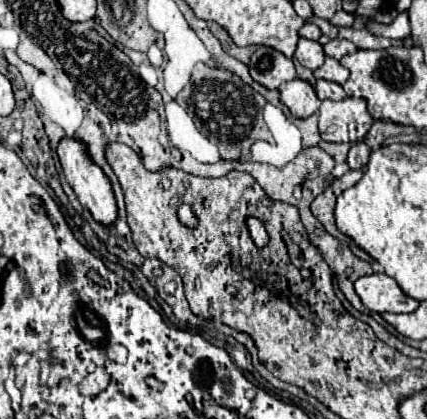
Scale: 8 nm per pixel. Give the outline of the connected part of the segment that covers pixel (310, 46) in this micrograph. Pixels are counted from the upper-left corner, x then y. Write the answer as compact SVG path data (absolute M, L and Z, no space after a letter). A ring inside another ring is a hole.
M300 38L298 40L298 48L296 48L296 54L294 58L310 68L310 70L316 70L324 64L324 52L322 52L322 46L316 42L316 40L308 40L308 38Z

